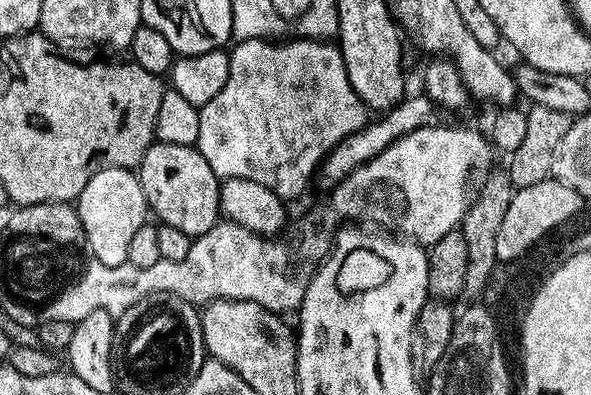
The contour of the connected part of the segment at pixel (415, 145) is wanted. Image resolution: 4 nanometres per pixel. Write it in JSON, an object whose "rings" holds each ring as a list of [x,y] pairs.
{"rings":[[[441,124],[402,136],[397,142],[390,144],[386,152],[378,152],[374,160],[362,164],[354,172],[347,174],[337,186],[331,187],[333,212],[340,218],[348,218],[344,220],[359,220],[364,224],[377,222],[380,225],[377,227],[393,235],[403,236],[425,248],[433,246],[446,233],[457,229],[464,219],[470,201],[468,177],[472,170],[486,165],[494,157],[489,139],[481,131],[480,134],[476,130],[467,130],[464,126]]]}

